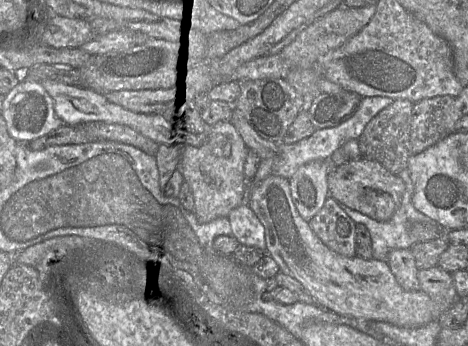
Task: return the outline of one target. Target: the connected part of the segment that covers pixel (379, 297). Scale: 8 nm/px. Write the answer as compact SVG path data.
M275 175L266 177L260 184L252 187L247 205L264 228L266 252L277 263L279 272L299 281L320 307L345 317L386 322L404 328L424 326L438 320L445 312L439 313L439 305L422 290L405 291L387 262L359 256L345 257L328 248L298 213L291 197L288 179Z

